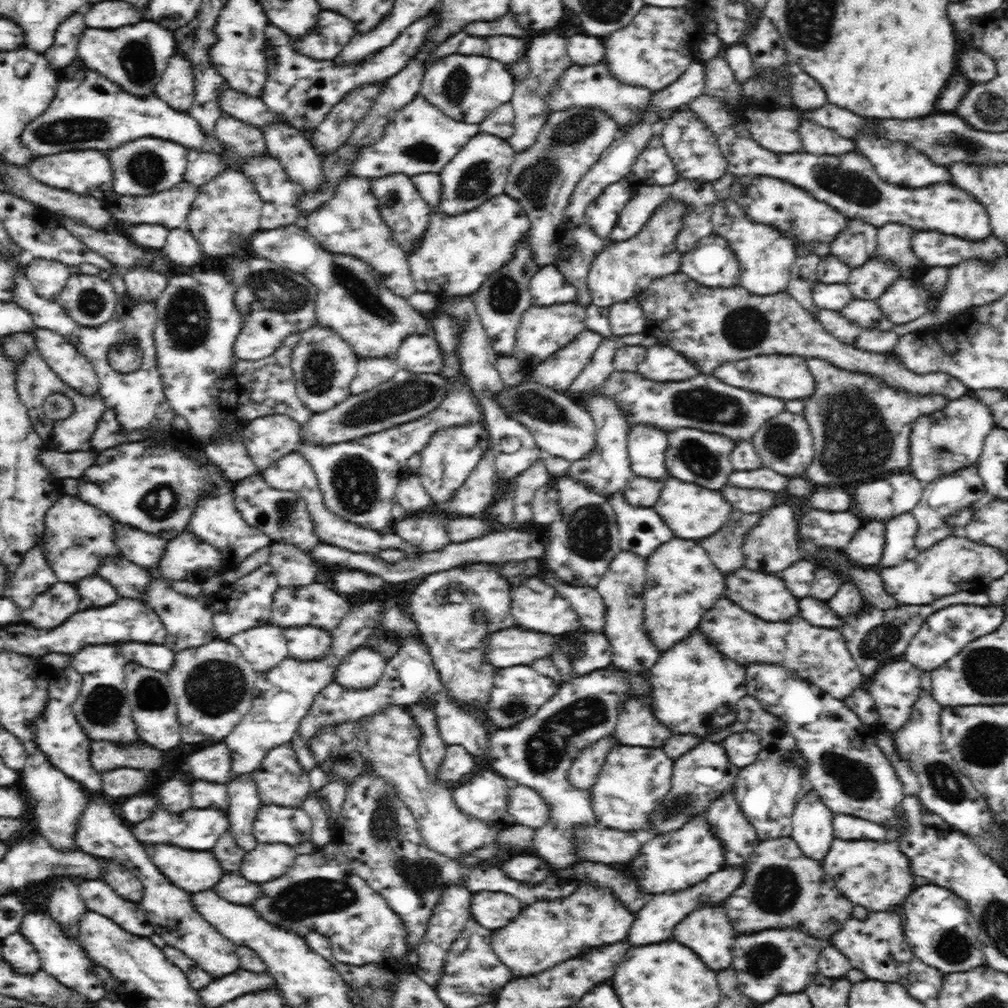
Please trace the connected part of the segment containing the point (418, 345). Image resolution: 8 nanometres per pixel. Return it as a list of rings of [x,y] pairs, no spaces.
[[[431,335],[406,337],[395,352],[394,359],[400,369],[414,374],[441,373],[441,350]]]

